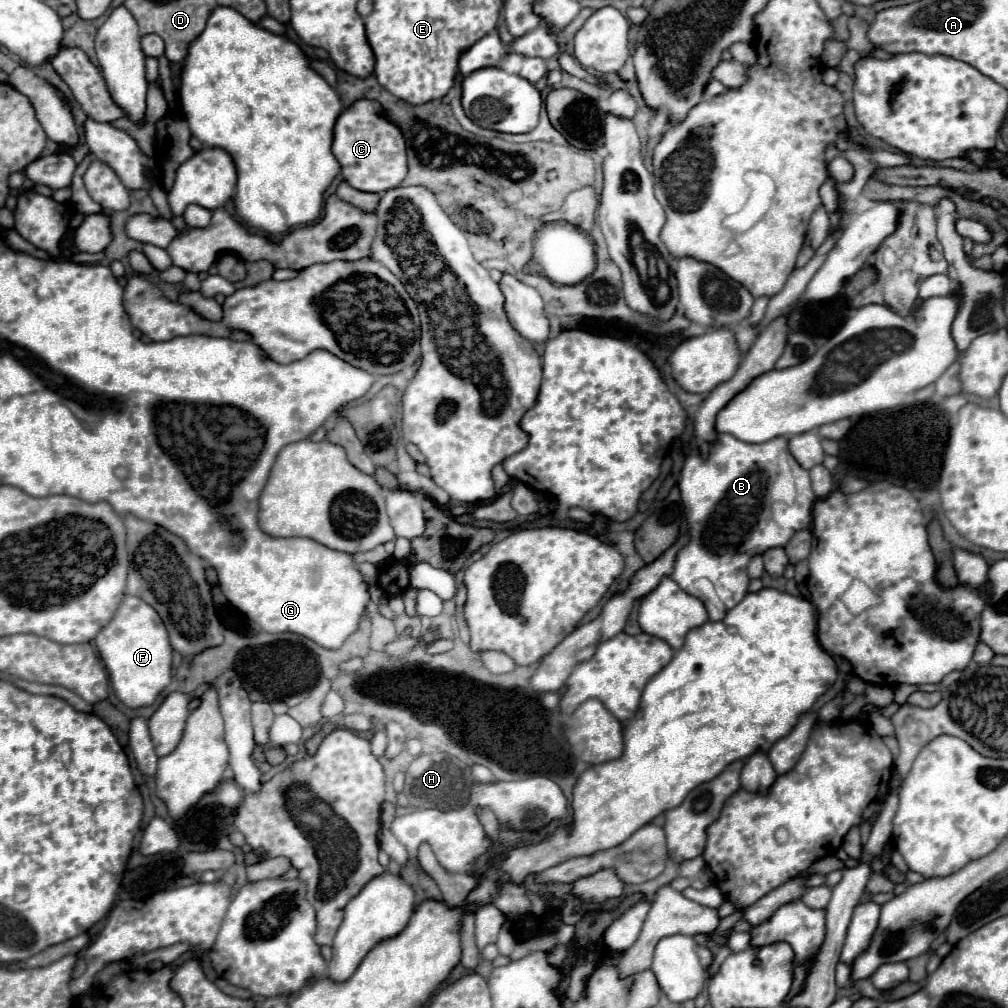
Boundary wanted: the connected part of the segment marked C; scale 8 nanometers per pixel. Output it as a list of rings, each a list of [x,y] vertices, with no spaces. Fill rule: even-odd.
[[[358,100],[340,114],[334,126],[332,152],[342,166],[342,178],[362,192],[386,192],[406,178],[406,144],[402,132],[380,116],[382,108],[372,100]]]

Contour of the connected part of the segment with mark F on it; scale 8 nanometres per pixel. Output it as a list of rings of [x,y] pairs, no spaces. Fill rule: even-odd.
[[[124,596],[116,614],[94,638],[116,698],[128,708],[150,706],[172,678],[172,646],[160,616],[142,598]]]

